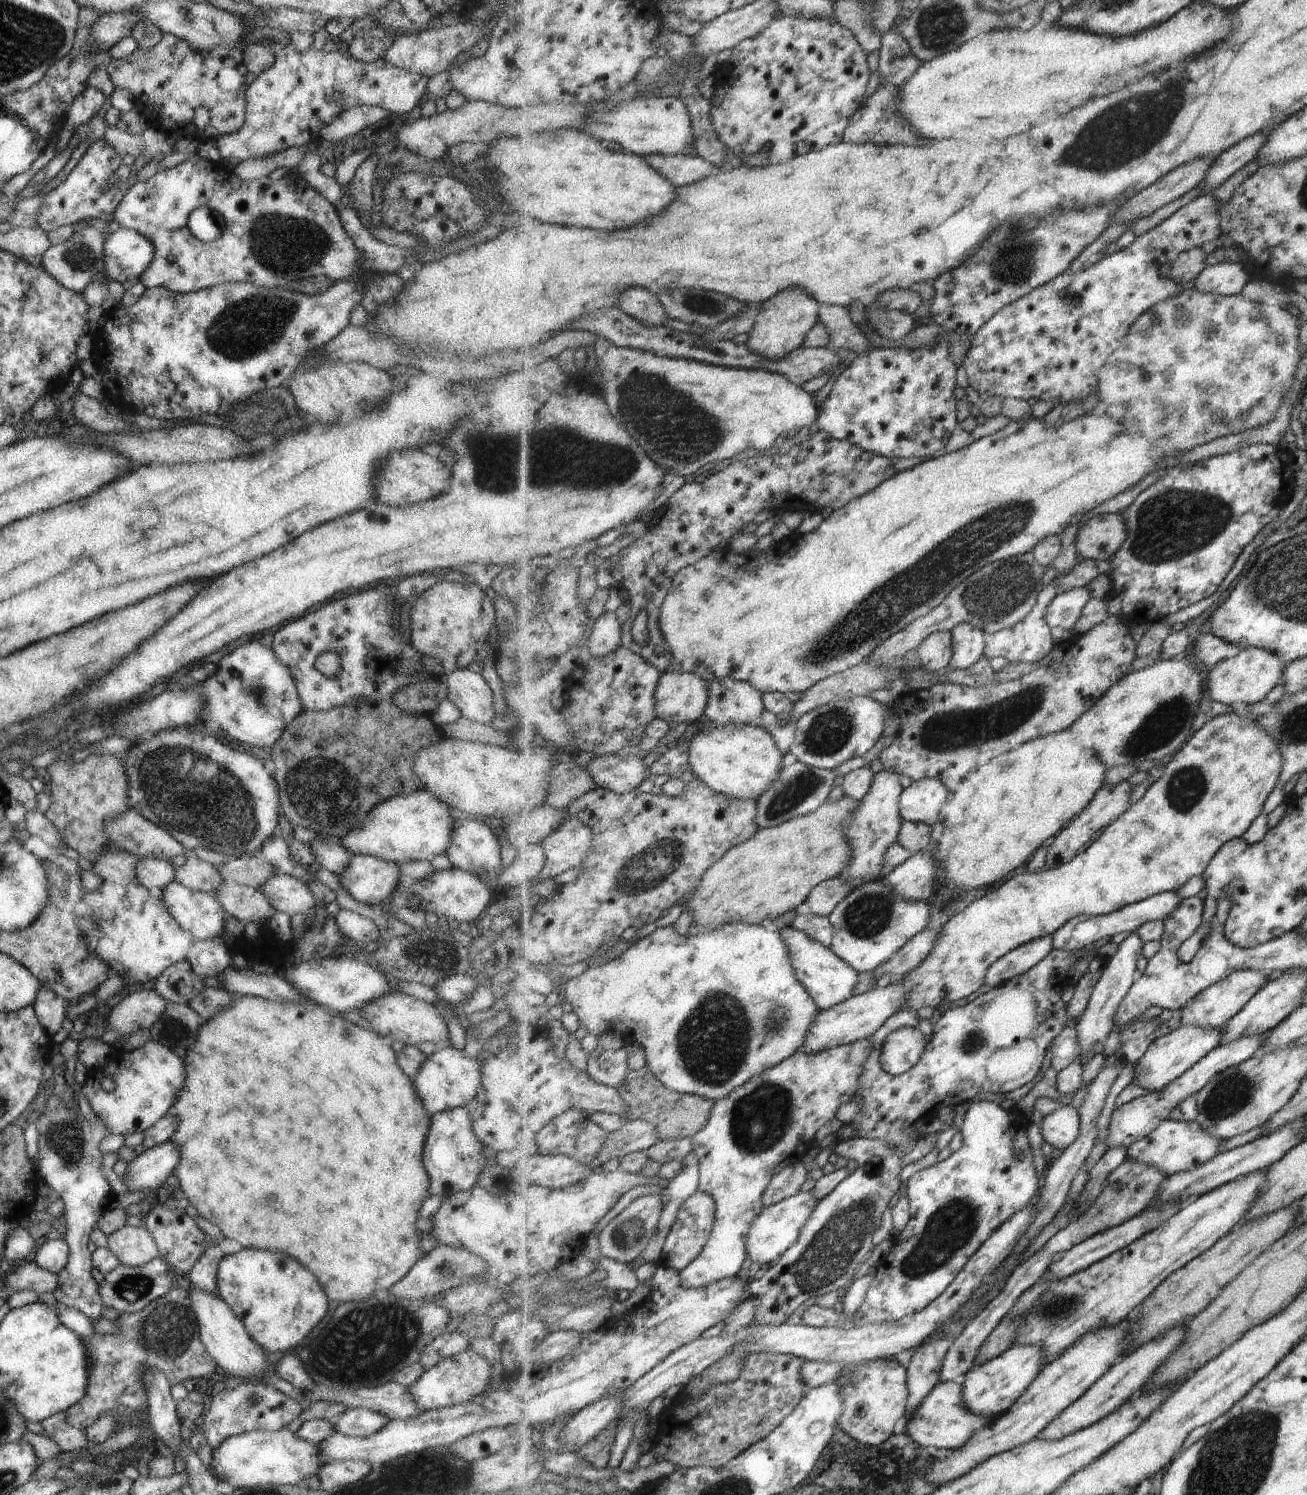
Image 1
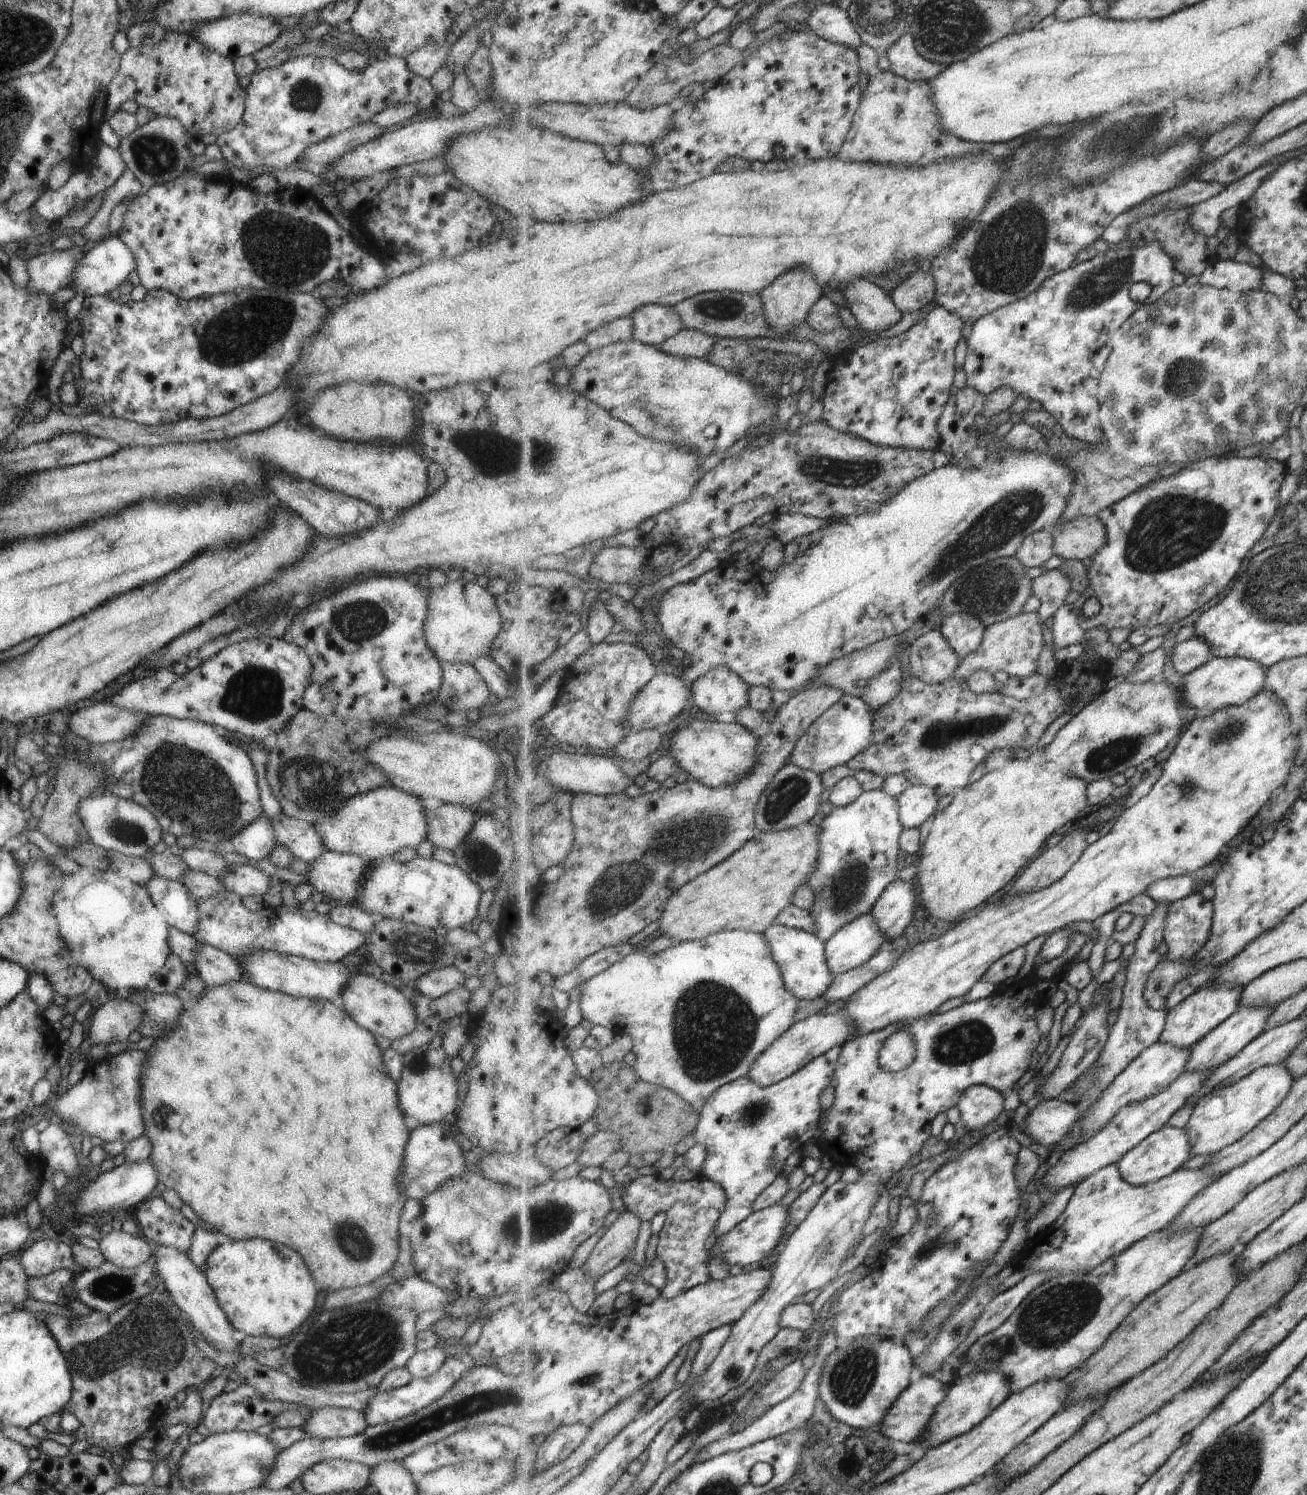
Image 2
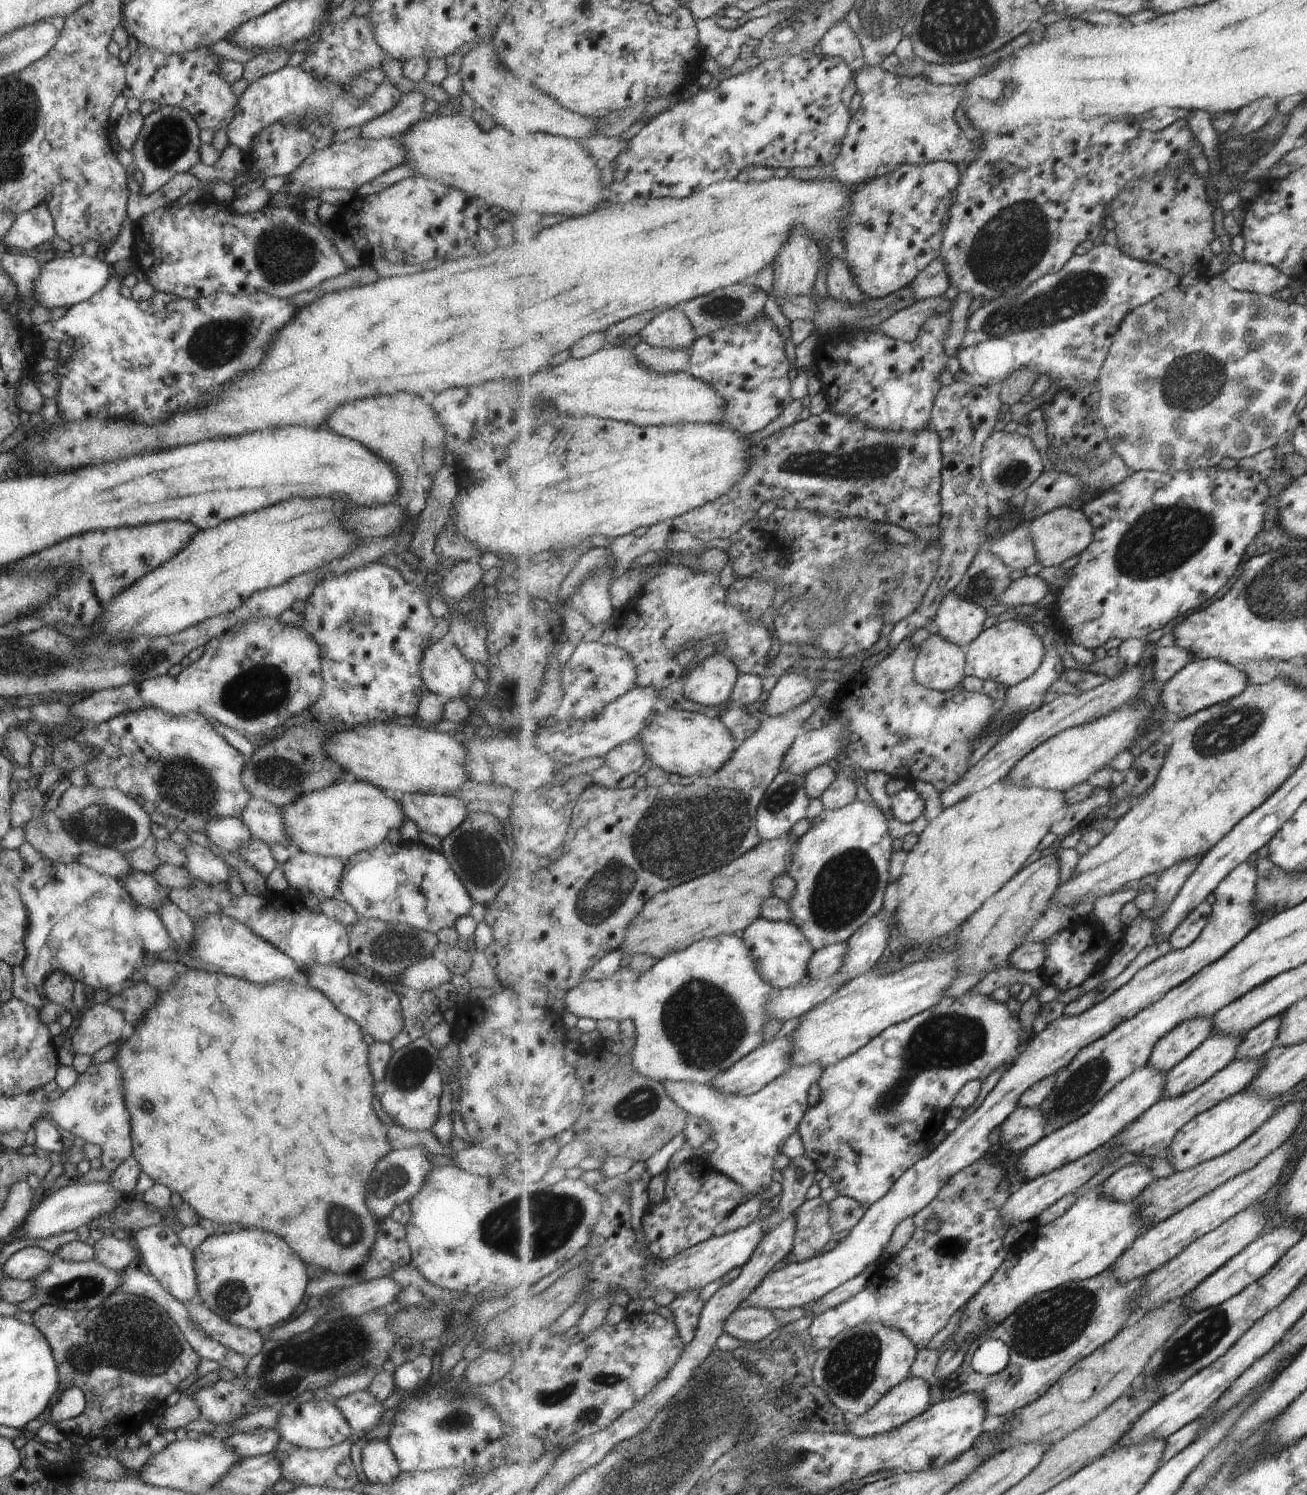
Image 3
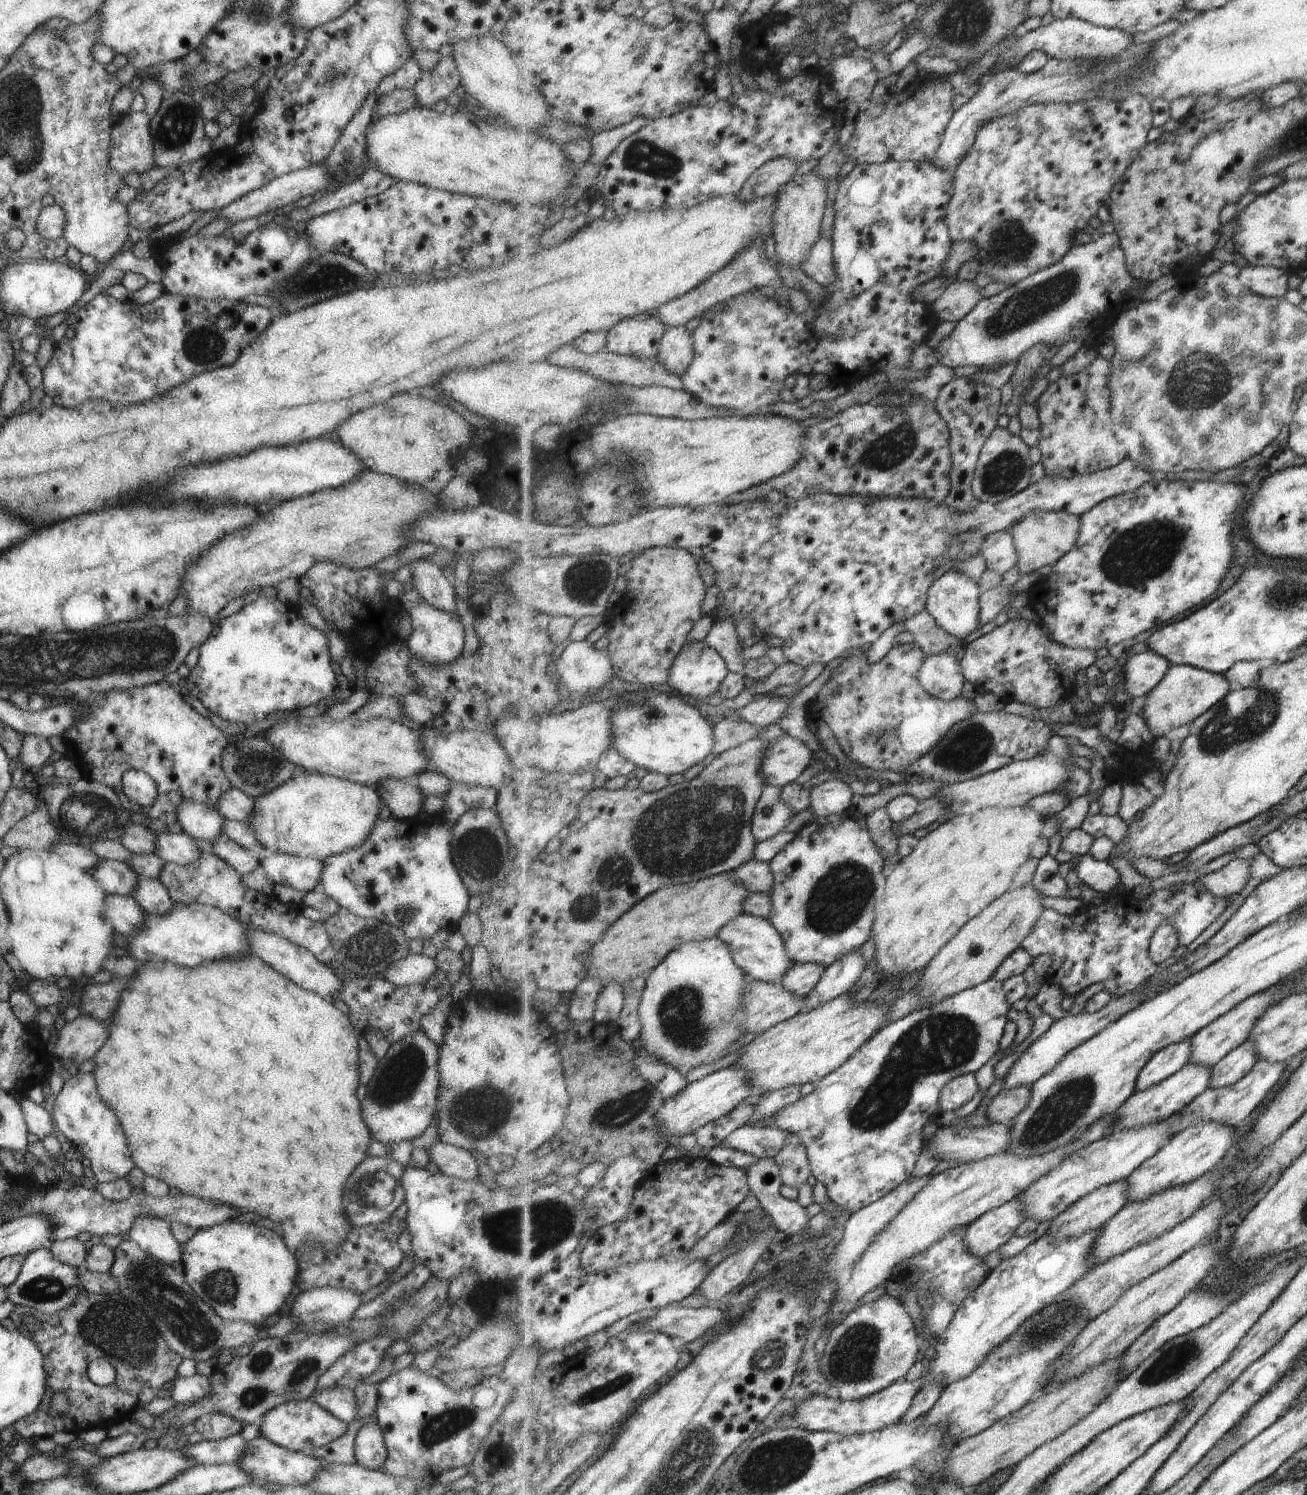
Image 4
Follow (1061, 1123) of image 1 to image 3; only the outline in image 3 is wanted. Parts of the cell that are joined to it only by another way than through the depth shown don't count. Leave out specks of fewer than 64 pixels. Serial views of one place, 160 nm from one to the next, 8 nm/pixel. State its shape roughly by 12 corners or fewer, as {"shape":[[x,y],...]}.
{"shape":[[1017,1107],[999,1148],[1023,1152],[1046,1134],[1039,1107]]}

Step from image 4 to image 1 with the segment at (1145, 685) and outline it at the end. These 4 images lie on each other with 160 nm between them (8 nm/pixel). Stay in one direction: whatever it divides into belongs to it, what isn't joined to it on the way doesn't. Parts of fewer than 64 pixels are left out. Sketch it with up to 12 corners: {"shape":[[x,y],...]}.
{"shape":[[1213,634],[1196,640],[1191,657],[1206,671],[1235,658],[1238,646]]}

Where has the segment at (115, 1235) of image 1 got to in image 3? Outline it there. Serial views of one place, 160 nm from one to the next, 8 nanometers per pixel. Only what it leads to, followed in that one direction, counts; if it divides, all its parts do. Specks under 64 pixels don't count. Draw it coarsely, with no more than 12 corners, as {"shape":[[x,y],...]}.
{"shape":[[102,1236],[93,1259],[112,1271],[136,1265],[135,1245],[128,1238]]}

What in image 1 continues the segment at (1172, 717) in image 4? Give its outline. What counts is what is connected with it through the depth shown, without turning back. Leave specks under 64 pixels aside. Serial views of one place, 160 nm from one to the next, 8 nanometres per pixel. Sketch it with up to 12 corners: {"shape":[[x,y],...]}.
{"shape":[[1248,648],[1205,672],[1208,698],[1235,708],[1263,700],[1286,664]]}

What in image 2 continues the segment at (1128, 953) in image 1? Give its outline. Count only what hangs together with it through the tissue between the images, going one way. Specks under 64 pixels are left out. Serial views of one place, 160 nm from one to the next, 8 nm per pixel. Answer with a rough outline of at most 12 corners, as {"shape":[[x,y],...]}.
{"shape":[[1108,1002],[1092,1008],[1070,1038],[1042,1097],[1057,1099],[1102,1056]]}

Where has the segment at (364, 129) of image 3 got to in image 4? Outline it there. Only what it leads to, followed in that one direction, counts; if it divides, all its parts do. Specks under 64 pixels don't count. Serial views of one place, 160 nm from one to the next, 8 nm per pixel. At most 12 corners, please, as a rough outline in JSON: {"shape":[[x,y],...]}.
{"shape":[[441,56],[435,72],[413,85],[416,106],[430,107],[457,91],[453,59]]}

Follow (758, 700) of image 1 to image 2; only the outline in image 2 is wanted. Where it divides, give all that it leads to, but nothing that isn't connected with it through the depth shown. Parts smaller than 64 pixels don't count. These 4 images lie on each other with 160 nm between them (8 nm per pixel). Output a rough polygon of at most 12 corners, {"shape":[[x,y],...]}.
{"shape":[[715,667],[691,687],[707,714],[734,714],[749,704],[750,684]]}

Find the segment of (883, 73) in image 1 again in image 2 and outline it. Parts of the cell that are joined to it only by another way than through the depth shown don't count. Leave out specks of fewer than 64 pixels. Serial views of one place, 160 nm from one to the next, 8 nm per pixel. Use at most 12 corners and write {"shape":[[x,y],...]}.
{"shape":[[911,32],[887,52],[893,76],[937,79],[948,69],[923,58]]}

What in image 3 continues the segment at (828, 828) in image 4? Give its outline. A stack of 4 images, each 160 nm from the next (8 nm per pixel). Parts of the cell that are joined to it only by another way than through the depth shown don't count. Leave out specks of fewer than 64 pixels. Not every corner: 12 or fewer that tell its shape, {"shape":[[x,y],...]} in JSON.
{"shape":[[874,803],[794,844],[790,921],[815,952],[880,914],[899,842]]}

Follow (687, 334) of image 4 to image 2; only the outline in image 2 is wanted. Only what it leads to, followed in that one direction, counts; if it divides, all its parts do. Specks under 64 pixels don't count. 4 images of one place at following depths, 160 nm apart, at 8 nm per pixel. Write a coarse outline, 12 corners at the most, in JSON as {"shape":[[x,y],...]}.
{"shape":[[645,305],[634,339],[654,347],[685,328],[676,308]]}

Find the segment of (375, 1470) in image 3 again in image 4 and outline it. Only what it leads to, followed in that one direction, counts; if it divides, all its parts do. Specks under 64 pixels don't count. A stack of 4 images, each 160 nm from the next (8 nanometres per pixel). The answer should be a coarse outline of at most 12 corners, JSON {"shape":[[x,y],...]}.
{"shape":[[376,1421],[354,1436],[357,1464],[381,1470],[386,1450]]}

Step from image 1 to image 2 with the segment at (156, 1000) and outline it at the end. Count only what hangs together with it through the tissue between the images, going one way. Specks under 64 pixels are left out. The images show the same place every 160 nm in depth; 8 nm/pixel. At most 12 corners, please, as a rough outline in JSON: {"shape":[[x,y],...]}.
{"shape":[[109,999],[93,1012],[89,1042],[127,1039],[140,1006]]}

